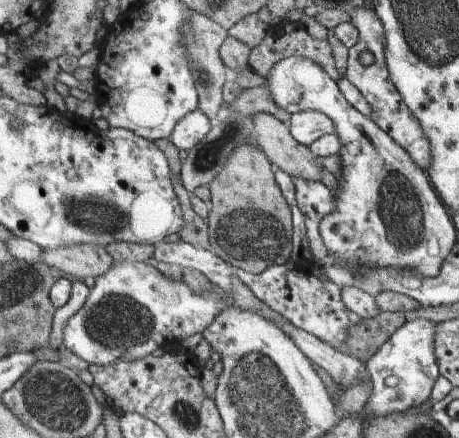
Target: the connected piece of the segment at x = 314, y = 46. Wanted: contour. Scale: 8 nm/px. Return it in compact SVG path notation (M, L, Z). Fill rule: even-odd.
M283 22L279 26L271 28L267 37L252 50L249 65L259 75L267 78L269 72L277 62L294 55L315 60L321 67L324 67L324 70L326 70L335 81L339 81L342 78L340 72L338 72L338 68L336 68L334 52L332 52L332 46L328 44L328 40L311 38L310 34L305 30L305 27L302 26L301 23L296 22Z

